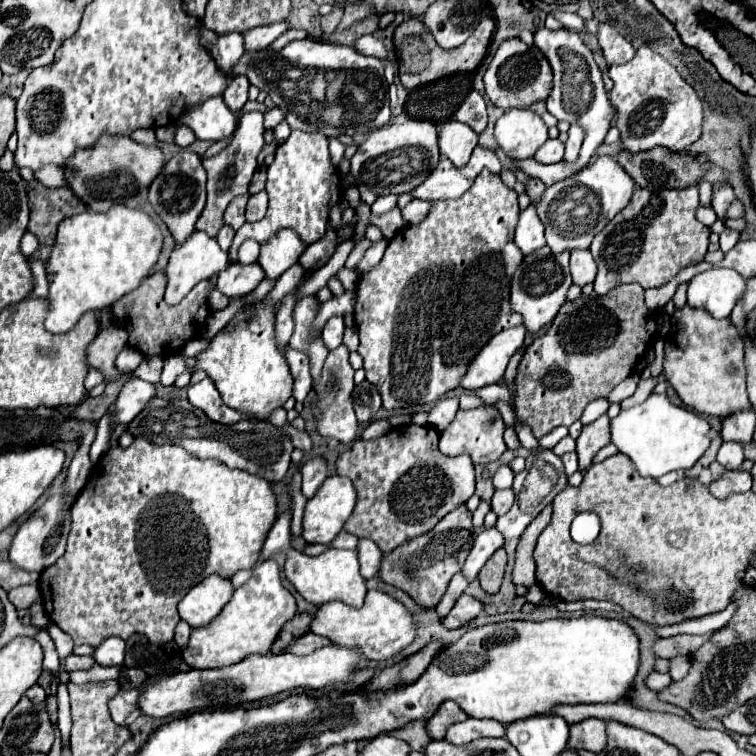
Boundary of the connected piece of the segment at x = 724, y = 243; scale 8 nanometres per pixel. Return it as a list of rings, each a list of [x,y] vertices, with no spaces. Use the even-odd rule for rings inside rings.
[[[725,229],[723,233],[721,233],[721,251],[723,253],[727,253],[729,249],[733,249],[733,245],[739,241],[739,231],[733,231],[733,229]]]

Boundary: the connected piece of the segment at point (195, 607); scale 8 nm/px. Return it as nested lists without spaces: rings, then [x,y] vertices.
[[[209,575],[181,599],[179,615],[191,627],[203,627],[219,615],[221,607],[231,599],[233,591],[235,589],[229,579]]]

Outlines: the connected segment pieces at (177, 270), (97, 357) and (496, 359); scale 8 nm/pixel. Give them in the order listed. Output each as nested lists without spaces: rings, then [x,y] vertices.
[[[195,231],[185,243],[177,245],[171,253],[171,259],[167,263],[165,269],[165,277],[167,277],[167,287],[165,287],[165,301],[169,305],[177,305],[199,281],[205,281],[213,275],[217,275],[219,271],[223,271],[229,265],[229,257],[227,253],[219,247],[217,239],[205,235],[203,231]]]
[[[121,327],[101,329],[95,341],[87,347],[87,365],[101,371],[105,383],[119,379],[123,373],[115,367],[115,357],[127,345],[127,331]]]
[[[517,325],[507,331],[499,331],[499,335],[493,335],[491,343],[487,343],[487,347],[475,355],[471,367],[467,367],[467,377],[463,375],[461,387],[475,391],[479,387],[499,383],[511,355],[525,345],[525,333],[527,329],[523,325]]]

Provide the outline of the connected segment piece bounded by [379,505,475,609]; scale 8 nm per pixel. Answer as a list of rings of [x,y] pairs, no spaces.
[[[459,505],[449,515],[445,515],[433,527],[433,531],[417,535],[415,539],[409,539],[395,551],[387,553],[383,557],[379,577],[383,583],[405,591],[421,607],[433,609],[433,607],[437,607],[439,599],[445,595],[445,589],[447,589],[447,583],[451,581],[451,577],[461,571],[461,567],[471,551],[473,539],[475,539],[475,531],[471,525],[471,511],[467,511],[465,505]]]

